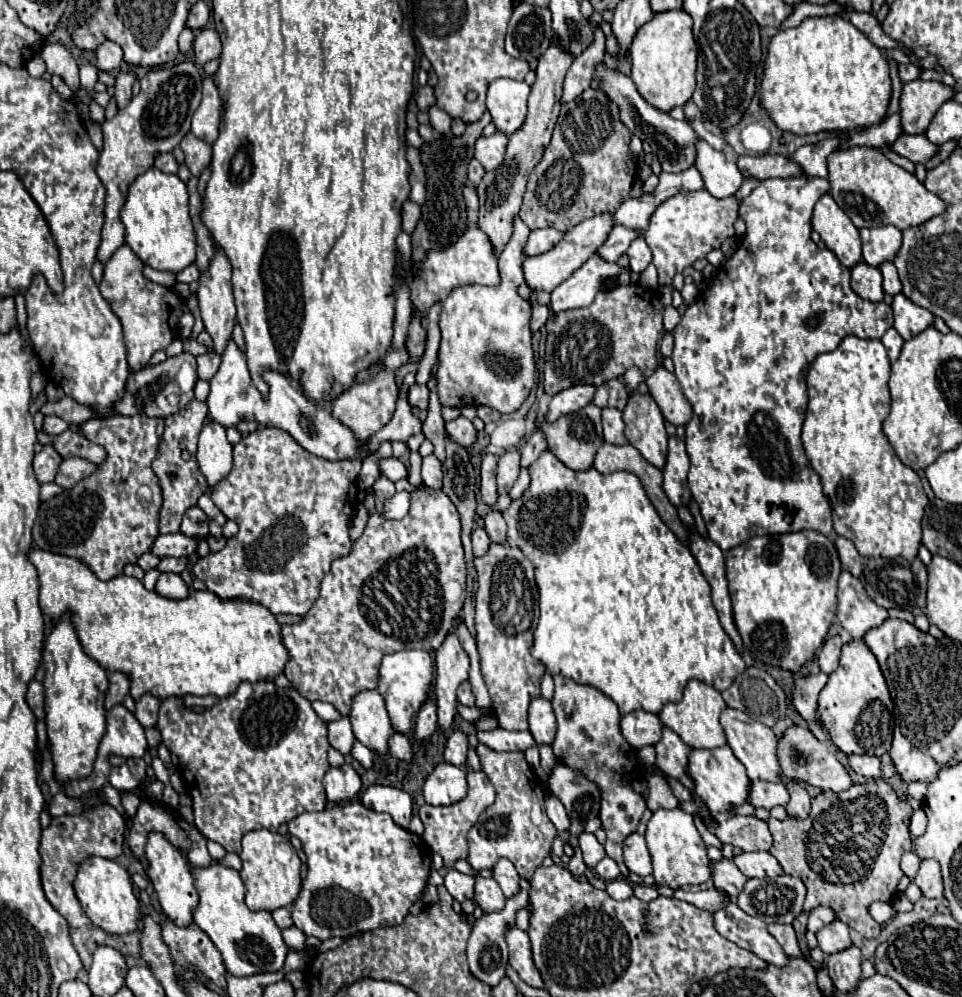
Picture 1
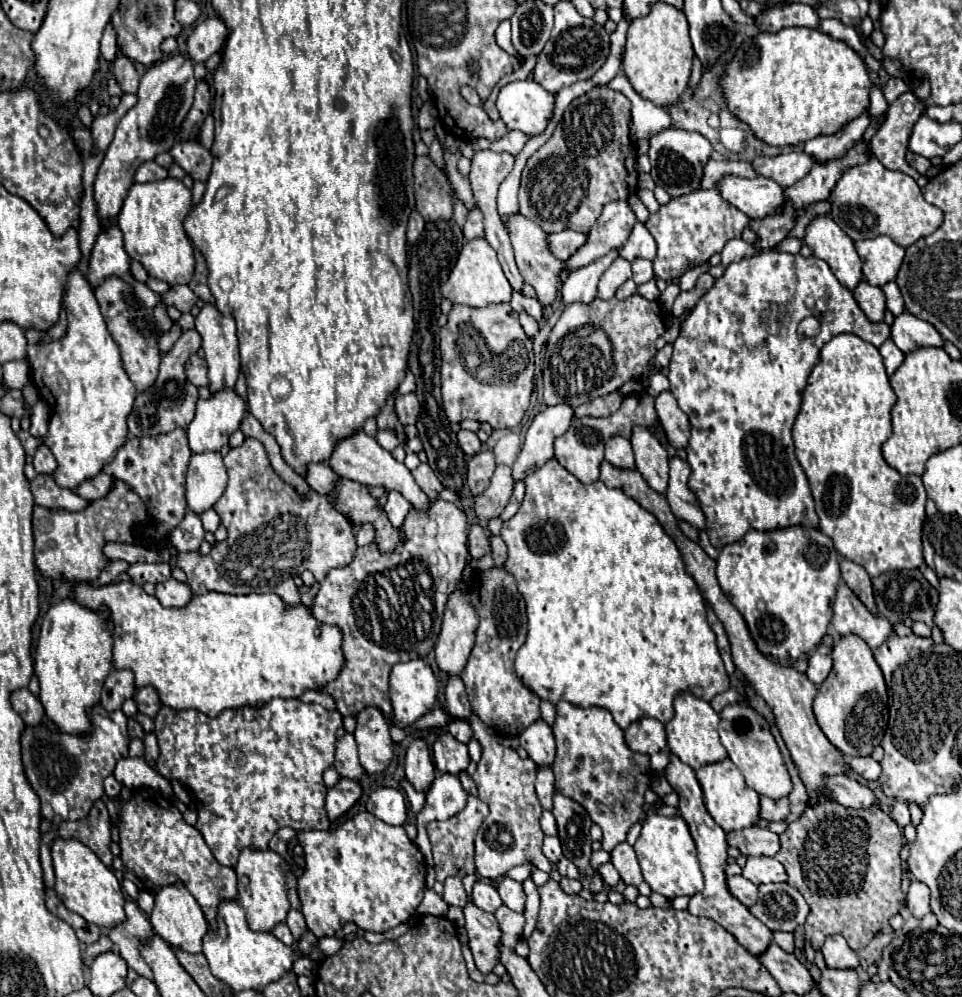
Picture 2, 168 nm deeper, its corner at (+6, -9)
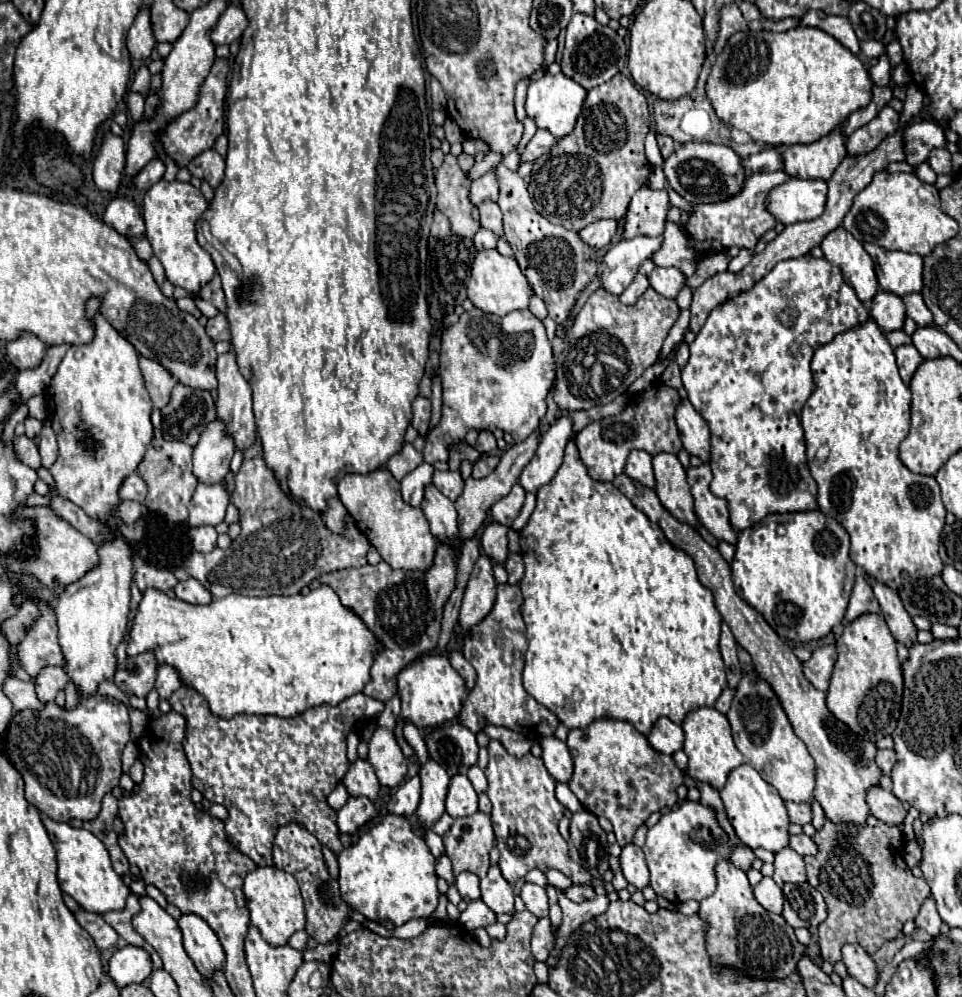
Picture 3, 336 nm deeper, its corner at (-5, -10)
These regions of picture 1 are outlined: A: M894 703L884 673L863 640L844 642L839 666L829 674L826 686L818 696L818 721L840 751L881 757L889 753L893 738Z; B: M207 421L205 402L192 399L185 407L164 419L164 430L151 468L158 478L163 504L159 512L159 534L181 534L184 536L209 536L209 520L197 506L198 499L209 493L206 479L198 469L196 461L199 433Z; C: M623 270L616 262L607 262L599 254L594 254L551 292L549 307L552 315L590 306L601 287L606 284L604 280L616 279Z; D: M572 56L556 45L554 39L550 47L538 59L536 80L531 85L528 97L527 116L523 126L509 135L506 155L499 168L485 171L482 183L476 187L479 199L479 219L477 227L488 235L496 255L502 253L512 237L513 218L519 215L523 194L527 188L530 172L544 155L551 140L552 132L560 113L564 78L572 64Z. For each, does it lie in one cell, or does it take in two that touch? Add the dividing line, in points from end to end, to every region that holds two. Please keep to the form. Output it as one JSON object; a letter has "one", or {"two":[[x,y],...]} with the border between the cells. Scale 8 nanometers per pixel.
{"A":"one","B":{"two":[[196,505],[192,505],[182,516],[178,528],[179,533]]},"C":"one","D":"one"}

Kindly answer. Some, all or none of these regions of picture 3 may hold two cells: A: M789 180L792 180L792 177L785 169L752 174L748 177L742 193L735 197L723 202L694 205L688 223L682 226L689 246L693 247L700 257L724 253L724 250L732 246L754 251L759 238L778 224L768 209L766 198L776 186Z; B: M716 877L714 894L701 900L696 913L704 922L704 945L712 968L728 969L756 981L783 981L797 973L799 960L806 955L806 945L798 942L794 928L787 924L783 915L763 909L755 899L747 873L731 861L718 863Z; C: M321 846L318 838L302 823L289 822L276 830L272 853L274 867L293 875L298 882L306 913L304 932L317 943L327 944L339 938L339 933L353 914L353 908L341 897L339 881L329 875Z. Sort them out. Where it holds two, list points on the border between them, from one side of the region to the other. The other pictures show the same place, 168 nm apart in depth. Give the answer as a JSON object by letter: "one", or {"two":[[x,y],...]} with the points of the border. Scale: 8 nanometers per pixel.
{"A":"one","B":"one","C":"one"}

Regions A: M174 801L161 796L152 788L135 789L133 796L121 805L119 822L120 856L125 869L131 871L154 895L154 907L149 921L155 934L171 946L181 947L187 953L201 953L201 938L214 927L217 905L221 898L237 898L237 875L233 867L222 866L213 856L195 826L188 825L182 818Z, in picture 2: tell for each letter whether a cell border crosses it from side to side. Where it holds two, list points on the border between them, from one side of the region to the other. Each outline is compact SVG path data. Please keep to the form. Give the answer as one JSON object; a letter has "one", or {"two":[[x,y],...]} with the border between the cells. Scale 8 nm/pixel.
{"A":{"two":[[153,894],[160,886],[179,880],[201,909],[209,927]]}}

